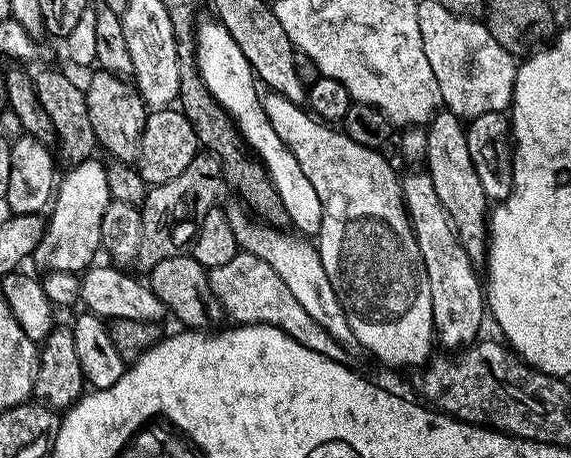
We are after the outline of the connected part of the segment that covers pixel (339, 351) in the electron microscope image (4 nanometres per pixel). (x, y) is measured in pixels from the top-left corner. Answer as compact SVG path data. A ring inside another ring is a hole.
M239 251L230 263L209 269L208 279L210 291L214 291L221 310L227 316L229 313L235 324L273 325L286 331L290 339L302 343L302 347L310 347L310 351L318 351L318 355L326 355L335 361L345 360L345 346L339 345L326 330L318 327L318 323L314 323L314 319L310 319L310 315L306 315L306 307L302 307L302 303L294 299L290 287L282 283L278 271L274 271L274 267L266 263L266 259L258 259L258 255Z

